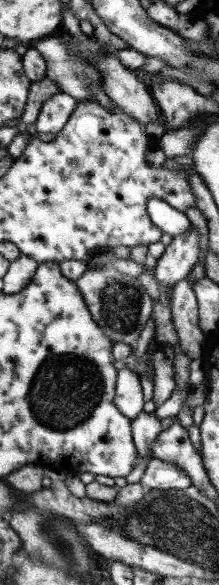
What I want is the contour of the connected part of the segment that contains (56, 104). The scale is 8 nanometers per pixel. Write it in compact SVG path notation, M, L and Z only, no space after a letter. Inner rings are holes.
M61 92L47 100L36 122L37 132L52 132L57 135L69 123L70 117L77 110L78 100L69 93Z

